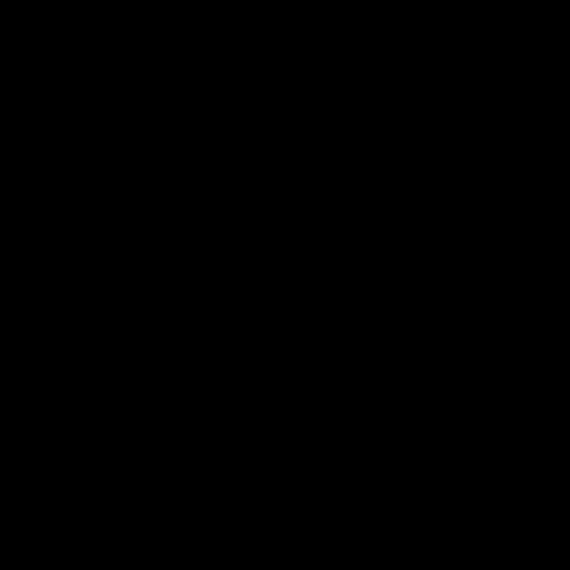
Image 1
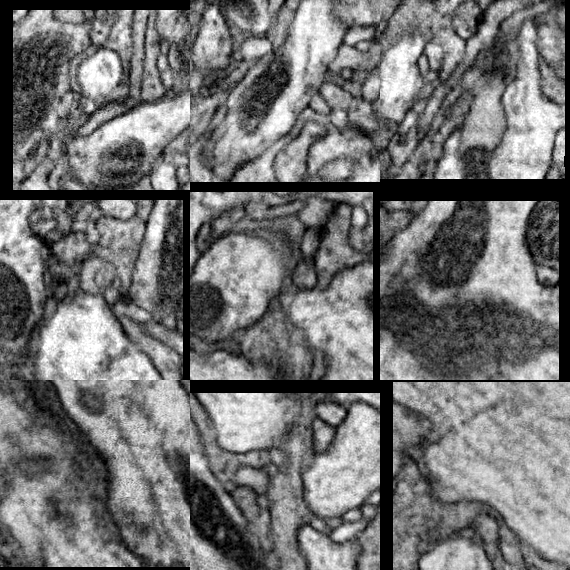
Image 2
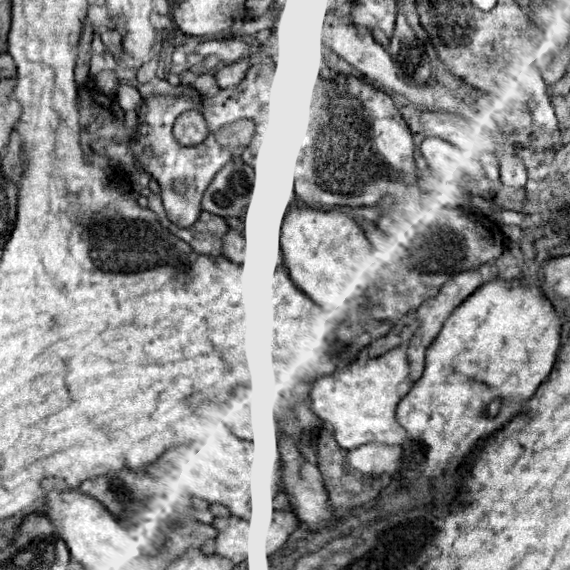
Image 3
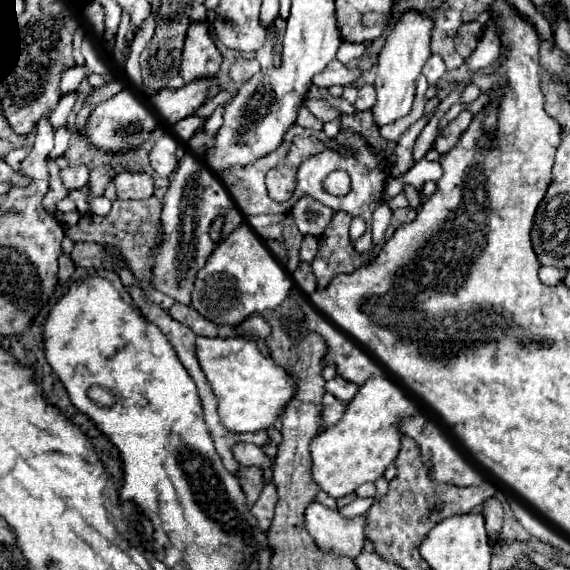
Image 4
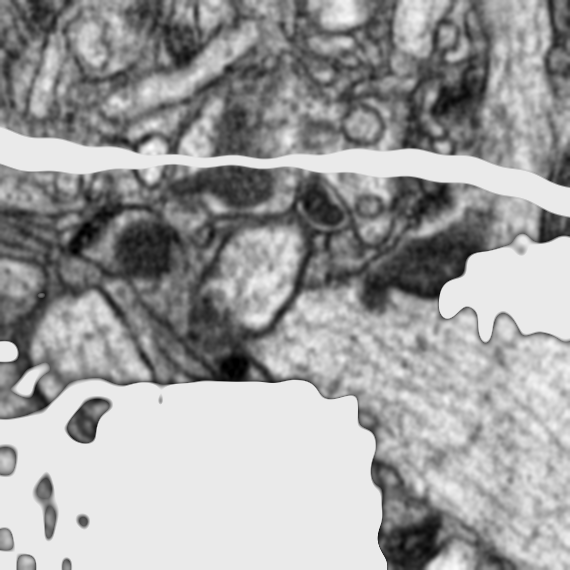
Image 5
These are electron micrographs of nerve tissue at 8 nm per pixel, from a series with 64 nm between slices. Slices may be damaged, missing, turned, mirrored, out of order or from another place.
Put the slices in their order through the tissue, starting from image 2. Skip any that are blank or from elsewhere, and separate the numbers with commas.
2, 4, 5, 3

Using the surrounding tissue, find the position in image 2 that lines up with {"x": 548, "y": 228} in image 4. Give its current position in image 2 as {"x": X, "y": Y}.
{"x": 545, "y": 231}

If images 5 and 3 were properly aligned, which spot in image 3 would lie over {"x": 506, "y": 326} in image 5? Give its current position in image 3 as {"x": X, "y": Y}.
{"x": 47, "y": 296}

